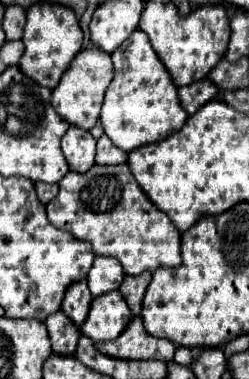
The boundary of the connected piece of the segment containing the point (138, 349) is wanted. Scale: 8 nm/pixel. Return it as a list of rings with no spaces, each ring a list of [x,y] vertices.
[[[134,317],[132,323],[128,323],[128,327],[124,329],[124,333],[114,341],[96,343],[94,347],[112,359],[126,359],[126,361],[158,359],[164,363],[168,363],[176,351],[176,345],[168,343],[168,339],[148,337],[140,317]]]

